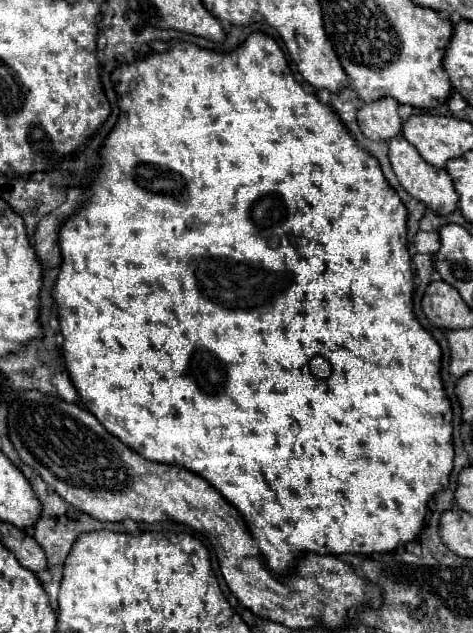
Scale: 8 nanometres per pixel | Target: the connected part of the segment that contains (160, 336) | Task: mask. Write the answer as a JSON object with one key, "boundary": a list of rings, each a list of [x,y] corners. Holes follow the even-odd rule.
{"boundary":[[[252,33],[244,45],[230,53],[216,53],[208,49],[200,49],[190,43],[178,43],[166,53],[154,53],[146,59],[120,65],[112,79],[116,83],[118,91],[118,105],[120,105],[120,117],[112,133],[106,137],[102,147],[102,167],[94,177],[92,183],[92,195],[86,197],[86,203],[82,209],[78,209],[72,217],[72,221],[64,223],[60,229],[60,247],[62,247],[62,269],[54,287],[54,299],[60,307],[60,331],[64,335],[64,363],[68,365],[68,375],[84,403],[84,407],[108,429],[112,431],[122,443],[126,443],[130,449],[140,453],[142,457],[166,463],[166,465],[178,465],[184,467],[200,477],[204,477],[212,487],[216,487],[224,499],[228,499],[248,521],[248,529],[258,543],[266,563],[276,573],[288,573],[296,567],[296,559],[304,553],[318,553],[318,555],[344,555],[344,553],[390,553],[398,547],[404,547],[412,543],[424,527],[424,517],[428,509],[428,501],[442,489],[450,485],[450,473],[454,467],[454,445],[452,445],[452,405],[448,399],[448,393],[444,389],[442,377],[440,377],[440,365],[442,365],[442,349],[436,343],[436,339],[420,325],[420,321],[414,315],[412,307],[412,291],[414,291],[414,271],[412,271],[412,259],[408,253],[408,239],[406,239],[406,223],[408,217],[402,213],[402,237],[400,237],[400,197],[398,193],[386,183],[382,169],[370,153],[360,149],[356,141],[348,135],[346,127],[342,125],[340,117],[328,107],[322,105],[320,99],[312,93],[306,93],[302,85],[292,75],[292,69],[282,53],[282,49],[276,45],[276,41],[264,33]],[[194,219],[196,225],[188,229],[188,221]],[[290,233],[296,235],[298,247],[290,243]],[[314,355],[322,355],[332,365],[332,375],[328,379],[316,379],[310,373],[310,359]]]}

